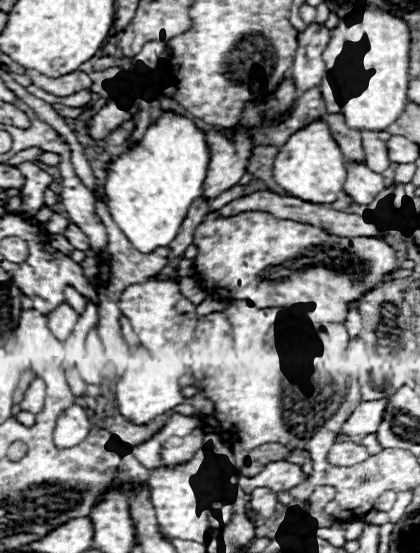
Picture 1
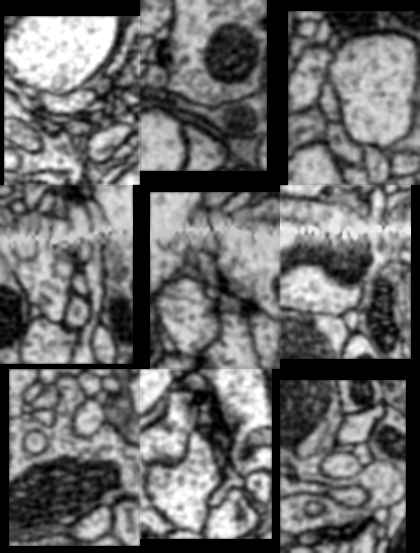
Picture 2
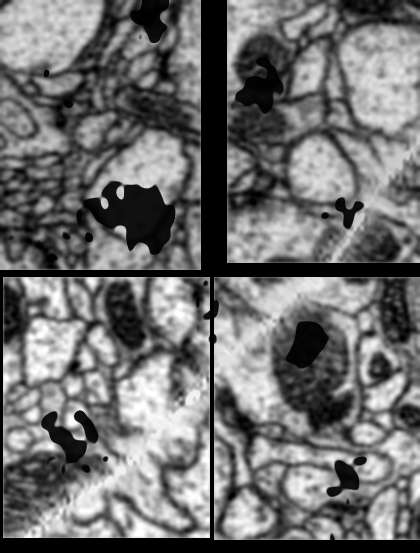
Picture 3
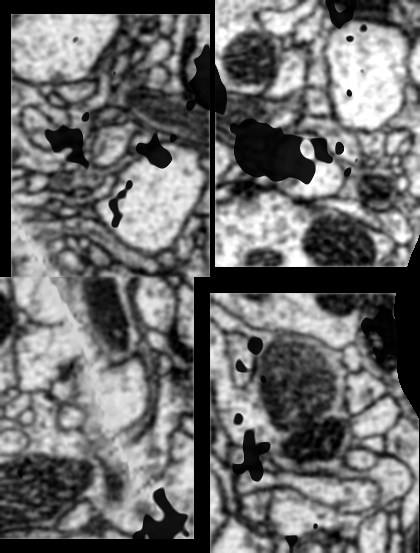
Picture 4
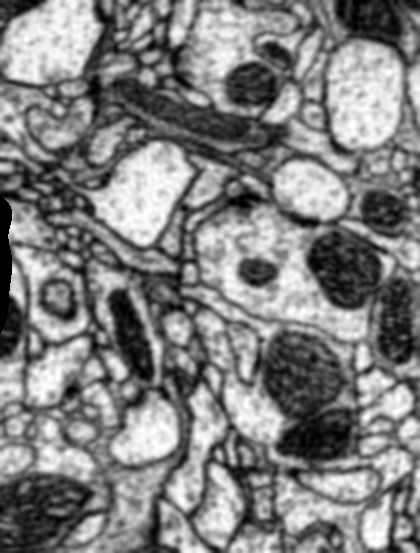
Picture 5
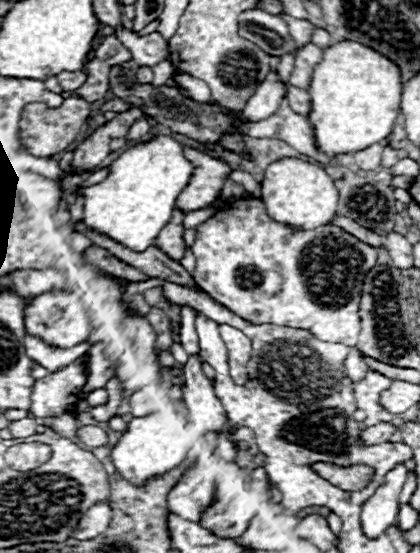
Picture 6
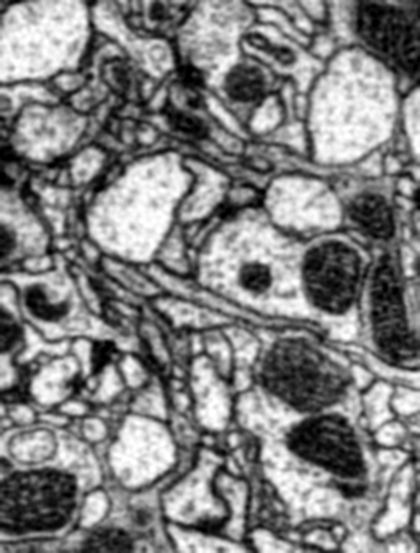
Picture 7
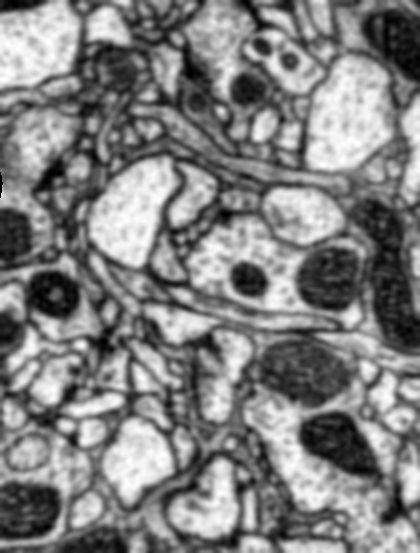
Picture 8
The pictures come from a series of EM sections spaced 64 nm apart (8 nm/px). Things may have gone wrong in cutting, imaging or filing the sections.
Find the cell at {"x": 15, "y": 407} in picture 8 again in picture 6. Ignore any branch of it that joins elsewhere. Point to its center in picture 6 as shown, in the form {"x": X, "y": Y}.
{"x": 24, "y": 428}

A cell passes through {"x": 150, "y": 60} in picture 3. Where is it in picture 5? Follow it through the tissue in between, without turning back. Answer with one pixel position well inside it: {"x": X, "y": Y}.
{"x": 148, "y": 77}

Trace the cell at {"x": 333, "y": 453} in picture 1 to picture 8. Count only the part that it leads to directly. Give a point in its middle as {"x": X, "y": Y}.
{"x": 400, "y": 421}

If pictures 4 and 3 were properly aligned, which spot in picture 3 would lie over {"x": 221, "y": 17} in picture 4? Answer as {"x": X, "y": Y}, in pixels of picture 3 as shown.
{"x": 233, "y": 25}

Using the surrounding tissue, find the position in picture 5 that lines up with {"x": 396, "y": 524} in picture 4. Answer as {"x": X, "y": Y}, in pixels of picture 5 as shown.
{"x": 395, "y": 512}

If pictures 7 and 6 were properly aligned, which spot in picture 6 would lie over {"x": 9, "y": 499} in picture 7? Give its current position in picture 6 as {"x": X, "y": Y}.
{"x": 5, "y": 504}

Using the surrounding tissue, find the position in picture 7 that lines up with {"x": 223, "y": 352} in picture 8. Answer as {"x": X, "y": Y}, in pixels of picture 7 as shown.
{"x": 226, "y": 351}

